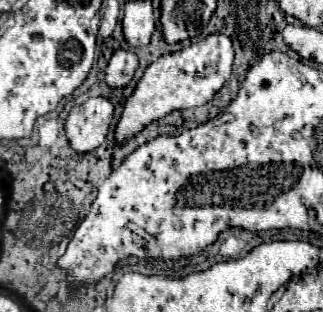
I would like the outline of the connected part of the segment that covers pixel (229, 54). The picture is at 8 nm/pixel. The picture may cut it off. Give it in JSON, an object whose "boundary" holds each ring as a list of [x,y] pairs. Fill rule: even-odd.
{"boundary":[[[212,33],[204,39],[192,41],[188,47],[180,51],[162,55],[144,71],[134,93],[128,97],[124,105],[124,113],[116,125],[116,139],[120,143],[128,141],[150,121],[160,119],[174,109],[192,109],[204,105],[222,89],[222,85],[232,73],[232,63],[234,63],[232,39],[222,33]],[[212,63],[218,63],[218,71],[208,75],[208,65]]]}

